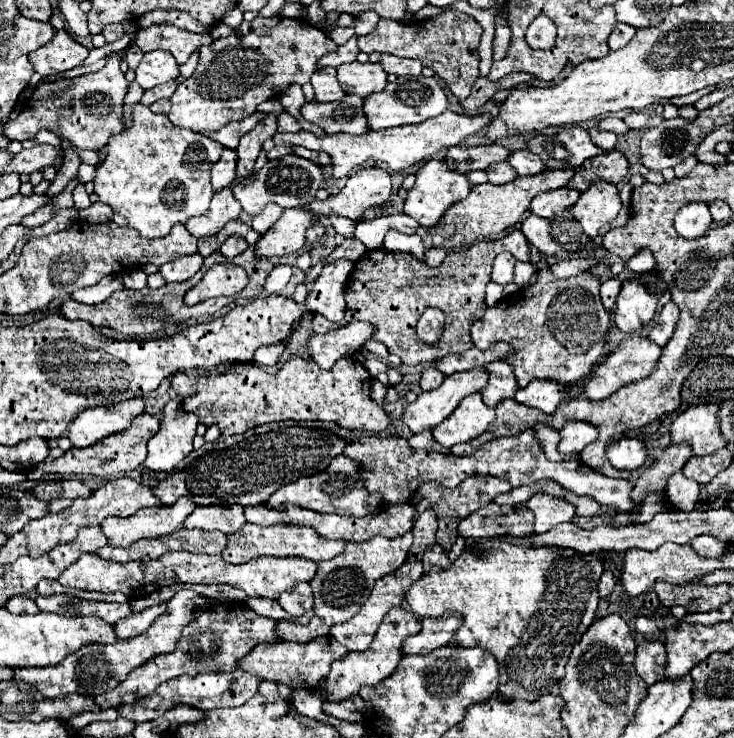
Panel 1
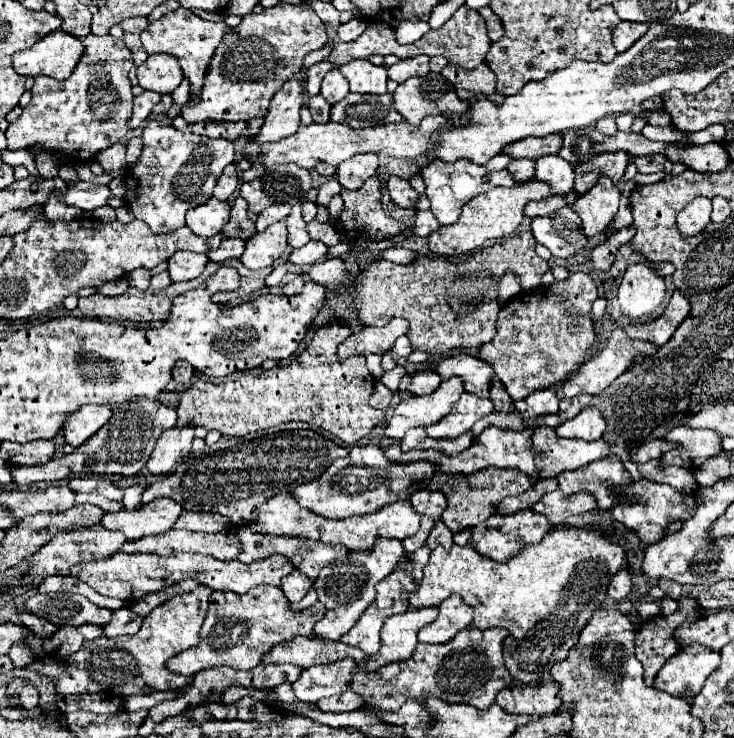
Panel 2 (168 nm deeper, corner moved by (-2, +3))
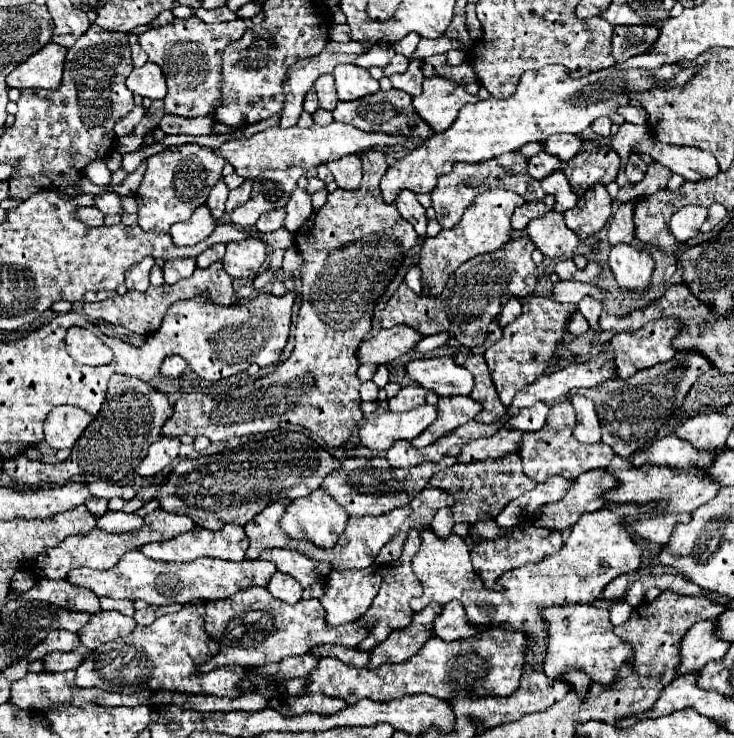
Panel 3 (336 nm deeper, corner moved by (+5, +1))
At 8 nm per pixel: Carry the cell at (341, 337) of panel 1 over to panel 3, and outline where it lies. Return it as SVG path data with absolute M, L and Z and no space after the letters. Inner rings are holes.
M398 324L390 330L380 330L380 334L372 340L364 340L360 346L358 360L360 364L372 362L372 364L388 364L394 358L400 358L414 350L414 346L422 340L424 336L418 334L416 330Z

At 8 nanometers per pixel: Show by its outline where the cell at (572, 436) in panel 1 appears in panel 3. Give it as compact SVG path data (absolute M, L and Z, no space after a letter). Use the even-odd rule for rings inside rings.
M574 394L572 404L578 416L578 424L574 428L574 436L578 438L578 442L586 442L586 444L600 442L600 420L596 416L594 402L590 398Z

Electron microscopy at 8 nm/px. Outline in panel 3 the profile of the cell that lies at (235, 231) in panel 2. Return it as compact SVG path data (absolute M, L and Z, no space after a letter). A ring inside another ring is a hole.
M246 178L238 188L230 190L230 196L228 196L228 202L226 202L226 212L232 212L234 206L240 206L240 204L244 204L250 198L252 184L254 184L254 180Z

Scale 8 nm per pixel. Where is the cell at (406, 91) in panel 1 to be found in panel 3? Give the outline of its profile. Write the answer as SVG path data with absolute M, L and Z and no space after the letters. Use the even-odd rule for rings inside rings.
M432 76L424 78L424 92L420 96L414 96L414 108L416 112L436 130L444 132L452 126L458 112L466 104L474 104L480 100L480 96L472 96L466 92L466 88L450 78L444 76Z

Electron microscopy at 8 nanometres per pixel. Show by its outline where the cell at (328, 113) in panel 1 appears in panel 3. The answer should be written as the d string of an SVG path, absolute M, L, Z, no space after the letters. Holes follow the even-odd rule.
M378 90L372 96L364 96L354 102L338 102L336 110L332 112L334 120L352 124L364 132L384 132L384 134L404 134L406 138L420 138L426 140L434 136L434 130L416 114L412 106L412 96L404 94L402 90Z

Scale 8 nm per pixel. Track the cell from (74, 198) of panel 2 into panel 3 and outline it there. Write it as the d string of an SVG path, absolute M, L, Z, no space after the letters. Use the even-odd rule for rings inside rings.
M114 192L98 194L98 196L96 196L96 208L102 210L104 214L122 214L122 212L124 212L120 196L114 194Z

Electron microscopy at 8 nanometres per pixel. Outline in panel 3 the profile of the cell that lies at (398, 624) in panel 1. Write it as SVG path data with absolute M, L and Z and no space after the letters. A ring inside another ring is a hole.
M436 604L435 610L434 606L428 606L426 610L416 612L414 620L408 628L392 632L384 642L380 642L371 651L370 664L366 668L374 669L386 662L398 664L398 662L404 662L410 656L414 656L420 650L420 646L424 646L424 642L428 642L434 636L432 622L442 609L442 605Z

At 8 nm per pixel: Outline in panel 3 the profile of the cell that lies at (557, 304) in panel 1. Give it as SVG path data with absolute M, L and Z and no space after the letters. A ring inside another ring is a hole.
M532 296L530 300L524 300L522 314L504 328L502 340L484 352L492 382L504 406L510 406L514 394L538 380L544 374L546 366L556 358L560 340L566 332L568 318L576 312L576 308L576 304L558 304L544 296Z

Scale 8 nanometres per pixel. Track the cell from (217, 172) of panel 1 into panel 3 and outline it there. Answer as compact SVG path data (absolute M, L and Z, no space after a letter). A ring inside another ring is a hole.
M220 180L220 182L212 188L212 192L210 192L208 200L206 200L206 206L210 208L210 214L212 214L216 220L220 220L222 214L224 214L226 198L228 198L228 186L224 184L224 180Z

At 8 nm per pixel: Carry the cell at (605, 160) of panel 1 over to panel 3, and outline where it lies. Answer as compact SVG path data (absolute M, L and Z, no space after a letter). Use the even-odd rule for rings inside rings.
M596 146L596 150L580 152L572 160L568 160L564 174L570 182L572 190L582 196L592 184L610 184L616 180L620 168L620 156L610 146Z

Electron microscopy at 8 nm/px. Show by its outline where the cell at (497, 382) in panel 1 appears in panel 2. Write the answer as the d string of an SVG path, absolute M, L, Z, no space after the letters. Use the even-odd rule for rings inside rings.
M455 354L455 356L441 358L437 362L435 372L441 378L459 376L463 380L463 388L479 398L489 398L491 376L495 374L493 364L469 354Z

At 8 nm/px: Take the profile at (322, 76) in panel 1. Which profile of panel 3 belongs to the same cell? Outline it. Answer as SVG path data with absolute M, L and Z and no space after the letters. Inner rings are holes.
M324 74L316 80L314 84L314 90L318 94L318 102L320 102L320 108L324 110L334 110L336 104L338 104L338 94L336 94L336 86L334 86L334 78L332 74Z

